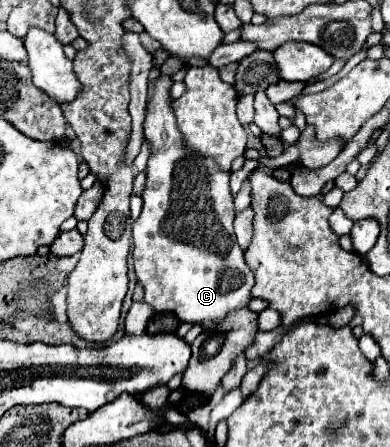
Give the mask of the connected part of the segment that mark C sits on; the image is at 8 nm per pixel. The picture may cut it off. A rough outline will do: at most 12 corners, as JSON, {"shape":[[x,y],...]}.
{"shape":[[158,77],[134,273],[156,313],[222,321],[254,283],[230,171]]}

